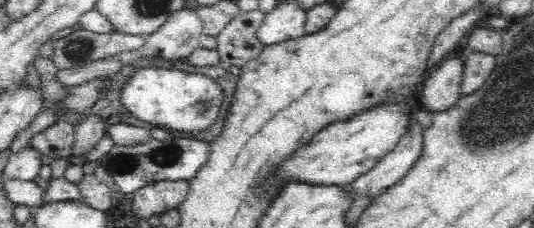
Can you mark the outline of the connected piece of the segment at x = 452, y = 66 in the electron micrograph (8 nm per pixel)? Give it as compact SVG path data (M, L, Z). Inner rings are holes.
M462 57L445 58L430 71L429 78L422 83L422 109L431 113L452 108L461 96L463 80Z

